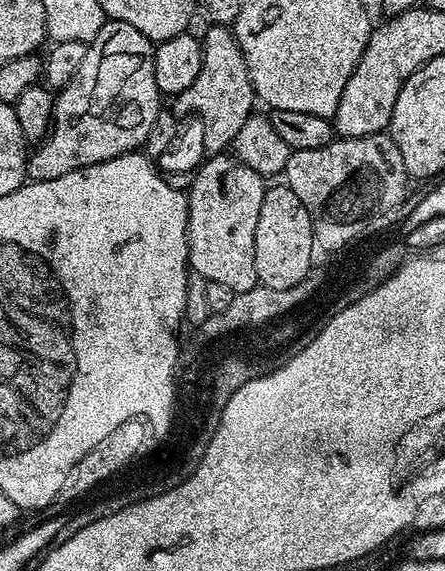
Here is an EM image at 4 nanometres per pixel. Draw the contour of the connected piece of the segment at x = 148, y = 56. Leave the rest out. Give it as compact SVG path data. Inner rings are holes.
M106 19L99 34L88 41L83 62L79 62L79 70L73 75L71 82L67 82L67 86L56 93L49 135L34 147L37 148L34 152L32 149L27 160L27 176L30 181L59 178L77 168L86 168L138 151L144 145L147 134L151 134L151 126L155 126L155 118L163 110L163 94L157 89L155 82L154 47L154 41L139 34L135 26Z

